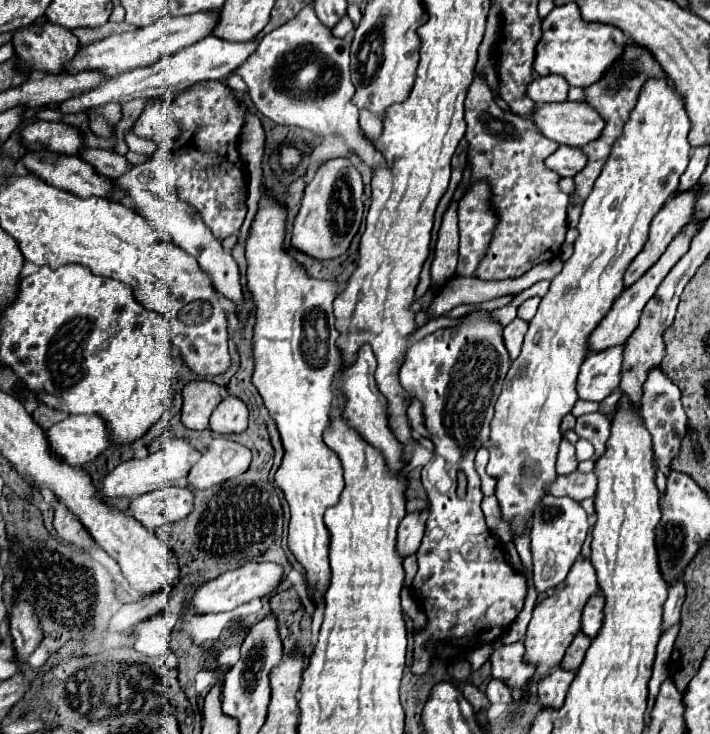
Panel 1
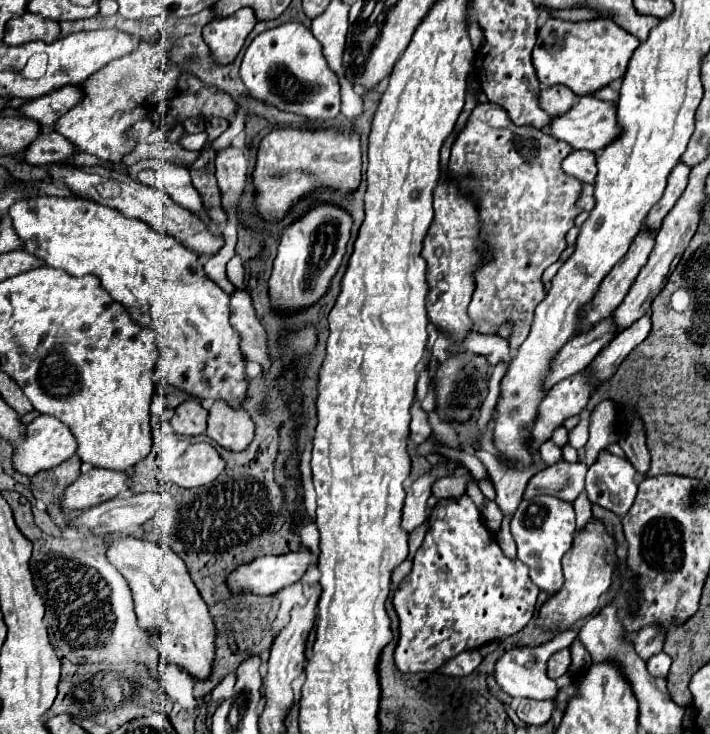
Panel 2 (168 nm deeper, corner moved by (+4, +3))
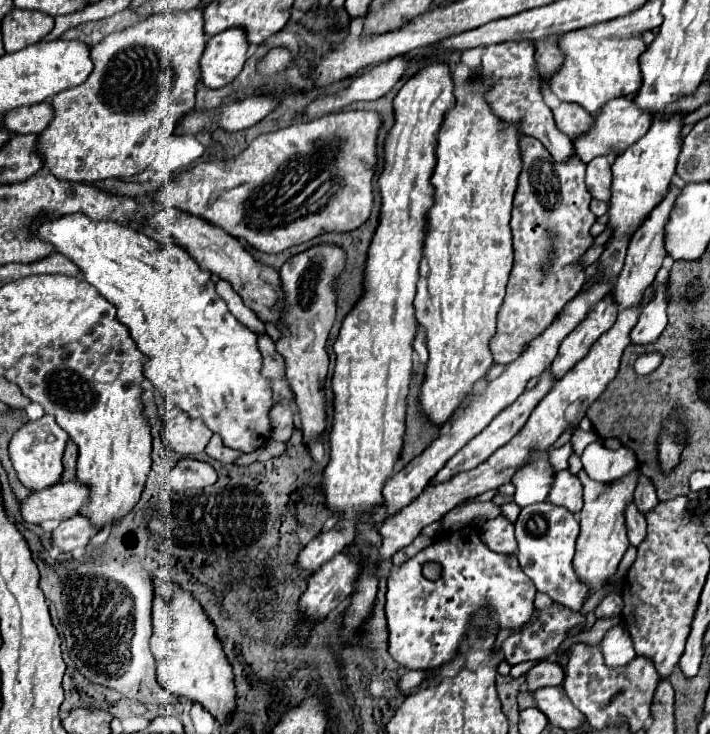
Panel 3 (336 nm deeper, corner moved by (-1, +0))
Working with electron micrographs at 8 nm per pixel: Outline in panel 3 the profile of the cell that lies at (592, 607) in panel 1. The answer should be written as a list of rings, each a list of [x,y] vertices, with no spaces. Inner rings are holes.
[[[623,624],[613,626],[601,640],[601,652],[605,658],[605,664],[609,668],[625,668],[633,658],[635,658],[635,650],[633,650],[633,642],[629,638],[629,632],[625,630]]]

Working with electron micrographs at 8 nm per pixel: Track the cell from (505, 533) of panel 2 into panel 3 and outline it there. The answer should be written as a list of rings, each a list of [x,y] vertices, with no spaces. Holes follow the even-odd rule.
[[[561,470],[555,474],[547,498],[551,504],[563,506],[571,512],[579,512],[583,508],[583,486],[575,474],[571,474],[569,470]]]

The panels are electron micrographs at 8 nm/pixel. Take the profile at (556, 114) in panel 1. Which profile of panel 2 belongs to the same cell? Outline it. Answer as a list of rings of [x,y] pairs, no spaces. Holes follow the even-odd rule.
[[[592,95],[580,97],[568,113],[552,119],[550,135],[560,139],[560,141],[566,141],[574,149],[586,149],[586,151],[592,151],[592,153],[600,153],[604,147],[608,147],[608,143],[612,143],[620,135],[616,105],[610,103],[610,101],[600,101]]]

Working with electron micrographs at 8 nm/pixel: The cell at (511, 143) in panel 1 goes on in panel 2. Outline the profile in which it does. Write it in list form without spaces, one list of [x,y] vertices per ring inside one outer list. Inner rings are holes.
[[[492,103],[476,105],[464,131],[458,135],[452,147],[450,173],[460,177],[464,191],[470,189],[474,193],[480,207],[482,239],[492,251],[492,261],[476,271],[478,283],[468,307],[468,315],[472,317],[478,333],[506,339],[512,351],[516,351],[528,337],[534,309],[546,295],[542,283],[544,269],[562,255],[566,249],[566,233],[574,227],[574,219],[582,213],[582,209],[576,205],[582,193],[582,183],[562,171],[562,161],[572,151],[574,149],[568,143],[554,139],[546,131],[514,125],[508,117],[502,117],[502,109]]]

